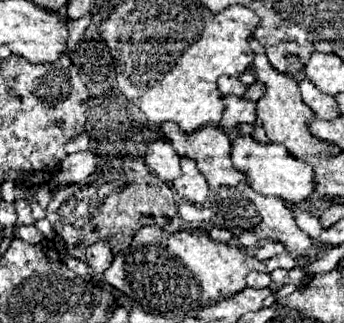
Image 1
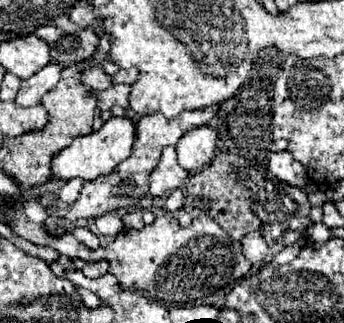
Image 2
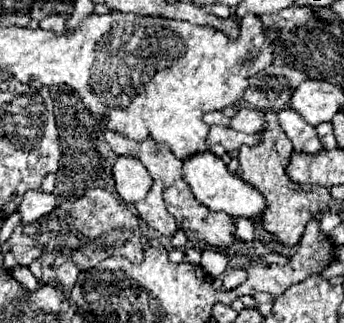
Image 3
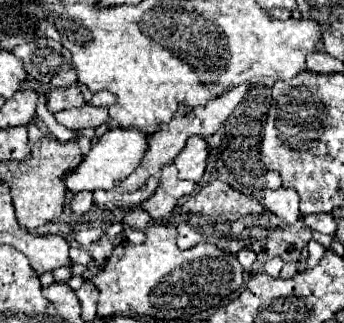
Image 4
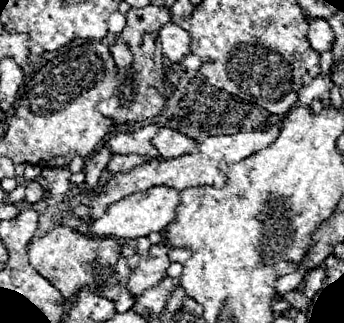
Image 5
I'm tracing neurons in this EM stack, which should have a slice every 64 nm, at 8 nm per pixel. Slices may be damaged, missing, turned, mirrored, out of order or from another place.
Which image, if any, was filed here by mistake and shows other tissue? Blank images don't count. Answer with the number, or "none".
none

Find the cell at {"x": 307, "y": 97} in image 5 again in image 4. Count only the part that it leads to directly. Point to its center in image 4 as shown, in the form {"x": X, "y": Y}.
{"x": 319, "y": 63}

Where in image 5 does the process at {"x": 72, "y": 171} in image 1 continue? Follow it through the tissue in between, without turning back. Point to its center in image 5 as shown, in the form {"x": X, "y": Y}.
{"x": 175, "y": 44}

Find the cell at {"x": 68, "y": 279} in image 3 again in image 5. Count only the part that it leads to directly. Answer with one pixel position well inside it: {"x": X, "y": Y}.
{"x": 120, "y": 54}

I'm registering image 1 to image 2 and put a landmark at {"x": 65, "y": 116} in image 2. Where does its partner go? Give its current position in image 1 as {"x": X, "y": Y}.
{"x": 294, "y": 130}

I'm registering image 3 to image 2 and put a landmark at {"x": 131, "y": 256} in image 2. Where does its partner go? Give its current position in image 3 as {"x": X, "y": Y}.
{"x": 190, "y": 295}

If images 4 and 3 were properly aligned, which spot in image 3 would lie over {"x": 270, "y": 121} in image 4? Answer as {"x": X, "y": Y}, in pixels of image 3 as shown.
{"x": 52, "y": 132}

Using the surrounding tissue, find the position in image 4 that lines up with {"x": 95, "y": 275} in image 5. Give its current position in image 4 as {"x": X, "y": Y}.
{"x": 41, "y": 162}

